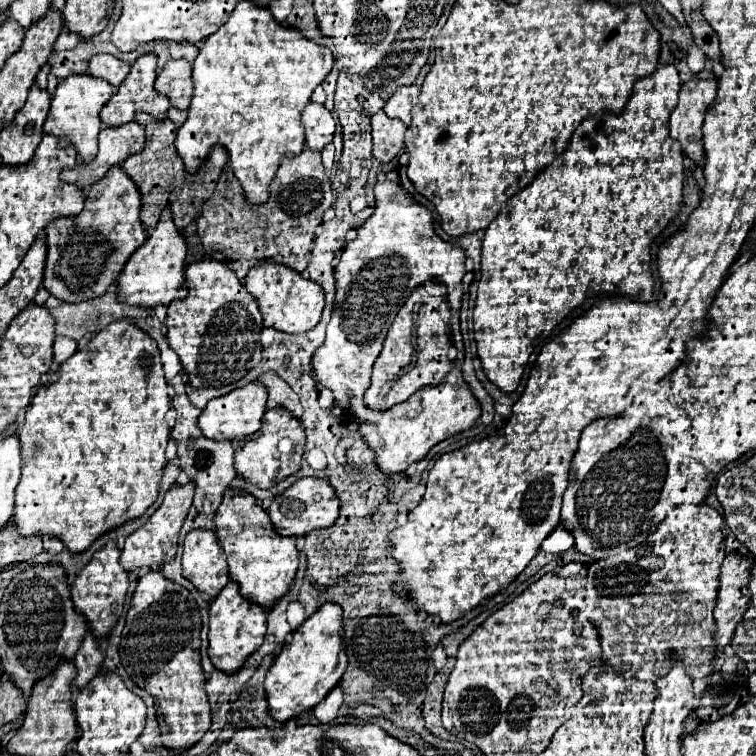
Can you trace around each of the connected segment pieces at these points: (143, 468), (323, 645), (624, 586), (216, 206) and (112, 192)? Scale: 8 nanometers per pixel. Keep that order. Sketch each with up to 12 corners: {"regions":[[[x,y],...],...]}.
{"regions":[[[111,322],[39,386],[13,522],[83,552],[155,500],[157,342]],[[325,602],[267,670],[279,722],[317,706],[347,668],[343,608]],[[681,504],[589,564],[603,662],[655,682],[709,654],[725,520]],[[321,152],[281,158],[269,200],[231,164],[195,222],[239,280],[261,258],[305,272],[333,202]],[[121,166],[45,228],[43,286],[105,294],[147,238]]]}

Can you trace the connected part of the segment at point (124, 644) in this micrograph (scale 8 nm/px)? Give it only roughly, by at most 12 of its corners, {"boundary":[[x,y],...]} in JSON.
{"boundary":[[159,570],[139,578],[119,656],[155,698],[163,746],[211,726],[201,614]]}

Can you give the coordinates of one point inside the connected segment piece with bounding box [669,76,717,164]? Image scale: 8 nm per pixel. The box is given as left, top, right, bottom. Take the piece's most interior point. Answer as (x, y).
(686, 120)

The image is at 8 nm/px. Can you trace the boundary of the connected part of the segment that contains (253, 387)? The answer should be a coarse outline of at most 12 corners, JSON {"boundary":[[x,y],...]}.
{"boundary":[[255,380],[213,398],[199,416],[211,440],[261,428],[267,390]]}

